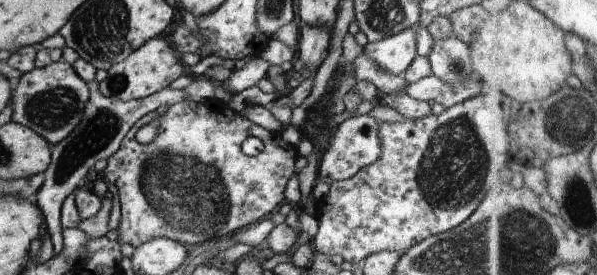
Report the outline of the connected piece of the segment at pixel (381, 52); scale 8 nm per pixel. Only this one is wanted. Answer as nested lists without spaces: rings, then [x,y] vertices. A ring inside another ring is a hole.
[[[409,27],[381,41],[369,42],[364,47],[364,54],[387,73],[399,75],[403,74],[417,57],[417,42],[418,35],[414,27]]]

